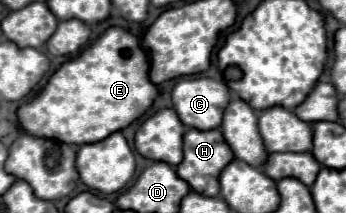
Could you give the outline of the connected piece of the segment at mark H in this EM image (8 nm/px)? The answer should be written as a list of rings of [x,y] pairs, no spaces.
[[[190,129],[184,135],[184,159],[176,173],[196,193],[216,197],[220,191],[218,175],[232,159],[234,153],[218,129]]]

